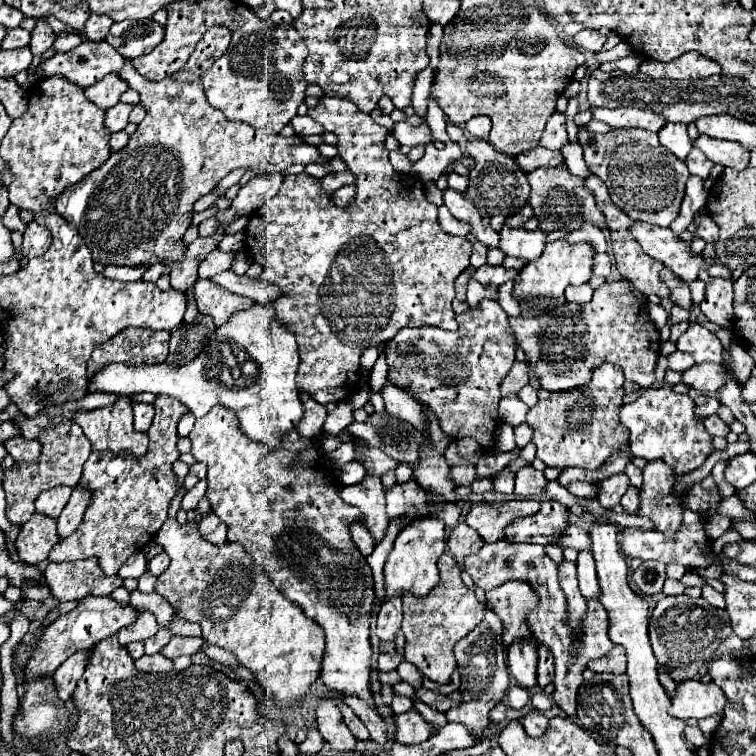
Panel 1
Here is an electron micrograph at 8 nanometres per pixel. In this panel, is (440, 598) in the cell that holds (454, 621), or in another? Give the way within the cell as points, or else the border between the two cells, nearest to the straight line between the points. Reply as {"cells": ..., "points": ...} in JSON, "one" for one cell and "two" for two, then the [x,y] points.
{"cells":"one","points":[[447,607]]}

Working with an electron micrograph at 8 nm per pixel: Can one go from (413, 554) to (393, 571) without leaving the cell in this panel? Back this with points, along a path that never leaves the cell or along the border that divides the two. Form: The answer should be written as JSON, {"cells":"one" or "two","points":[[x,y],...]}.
{"cells":"one","points":[[403,565]]}

